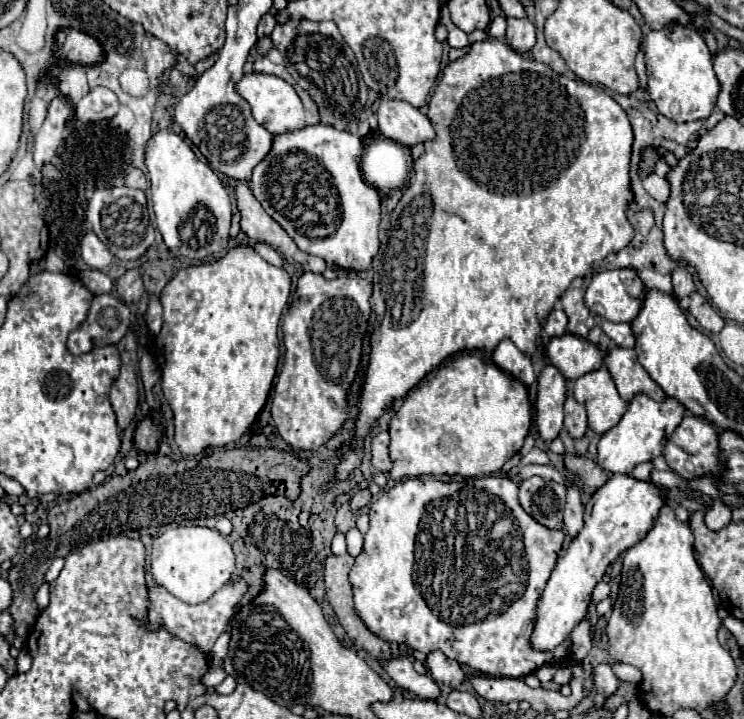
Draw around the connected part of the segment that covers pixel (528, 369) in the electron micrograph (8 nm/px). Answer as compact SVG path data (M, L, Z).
M503 340L503 342L495 348L495 352L493 352L493 362L495 362L503 372L507 372L509 376L513 376L513 378L517 378L519 382L523 382L525 386L531 386L533 380L535 380L531 360L529 360L511 340Z

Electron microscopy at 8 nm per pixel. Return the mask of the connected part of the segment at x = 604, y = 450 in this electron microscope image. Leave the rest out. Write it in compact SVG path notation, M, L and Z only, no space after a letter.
M637 394L631 402L623 418L615 428L605 432L597 444L597 464L609 474L631 474L631 470L641 462L651 462L663 452L669 434L681 424L685 416L685 408L675 400L667 398L665 402L655 402L645 394Z

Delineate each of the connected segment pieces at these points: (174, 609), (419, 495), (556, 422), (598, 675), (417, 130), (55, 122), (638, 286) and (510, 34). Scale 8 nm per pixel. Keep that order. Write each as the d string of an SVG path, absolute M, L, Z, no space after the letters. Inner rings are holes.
M245 580L227 582L217 594L213 594L213 598L209 598L203 604L191 606L191 604L185 604L185 602L173 598L167 590L161 590L161 586L153 586L153 588L149 588L149 598L151 598L149 628L163 626L173 636L177 636L177 638L181 638L181 640L185 640L189 644L195 644L199 650L209 654L215 640L217 640L217 636L227 630L227 624L233 618L233 614L237 612L237 606L239 606L245 592L247 592L247 582Z
M485 476L485 478L465 478L465 480L453 480L453 482L441 482L437 478L407 478L397 482L389 492L381 494L369 510L371 516L371 528L365 534L365 544L361 554L355 558L355 566L349 572L349 580L353 586L353 602L355 612L363 620L363 624L379 638L395 644L407 644L413 650L421 650L425 654L441 650L447 658L457 660L459 664L471 666L473 670L489 676L509 676L509 678L523 678L527 674L533 674L543 664L565 664L569 656L569 640L565 640L557 650L553 652L537 652L529 646L529 638L533 632L535 622L535 604L541 598L541 592L551 576L551 570L557 562L557 556L563 548L565 534L561 530L549 530L535 522L519 504L517 500L517 484L509 478L501 476Z
M547 364L539 374L539 394L537 394L537 428L539 436L545 442L551 442L559 436L563 428L563 404L567 398L565 378L557 366Z
M597 664L593 668L593 690L603 694L603 696L611 696L615 690L619 688L619 680L613 674L609 664Z
M381 98L379 110L379 130L405 146L415 146L419 142L427 142L435 138L435 130L425 114L417 108L409 106L409 102Z
M57 94L51 100L47 118L37 132L35 146L33 146L33 158L39 168L57 155L59 147L69 136L70 130L66 122L67 118L71 116L71 112L73 112L73 108L65 96Z
M621 268L621 270L605 270L593 276L591 284L587 286L585 292L585 306L597 320L609 320L609 322L633 322L637 314L643 308L645 300L645 284L637 276L635 270L631 268Z
M507 18L507 44L515 52L529 52L535 46L533 24L521 18Z

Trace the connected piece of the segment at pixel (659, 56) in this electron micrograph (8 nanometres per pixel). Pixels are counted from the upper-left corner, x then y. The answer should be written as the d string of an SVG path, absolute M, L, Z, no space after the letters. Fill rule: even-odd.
M667 26L665 30L649 30L643 36L649 96L659 112L673 122L693 122L709 118L715 108L721 84L713 72L713 56L701 34L687 26Z

